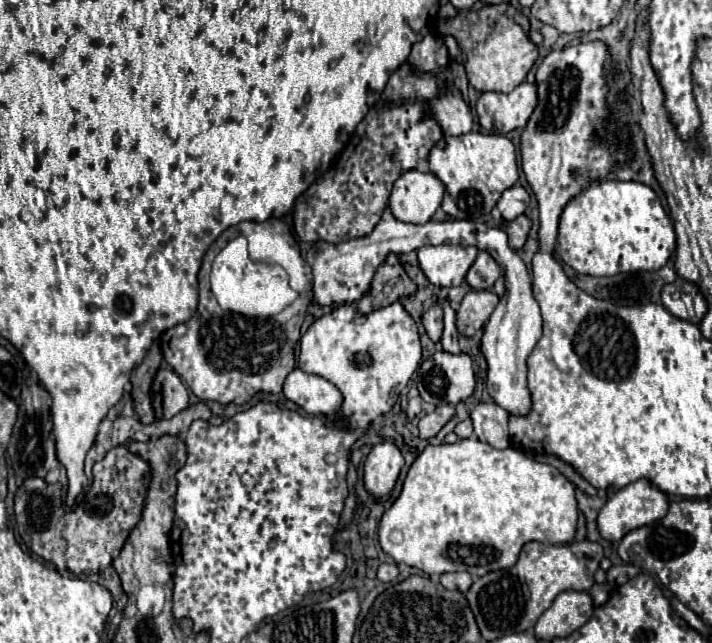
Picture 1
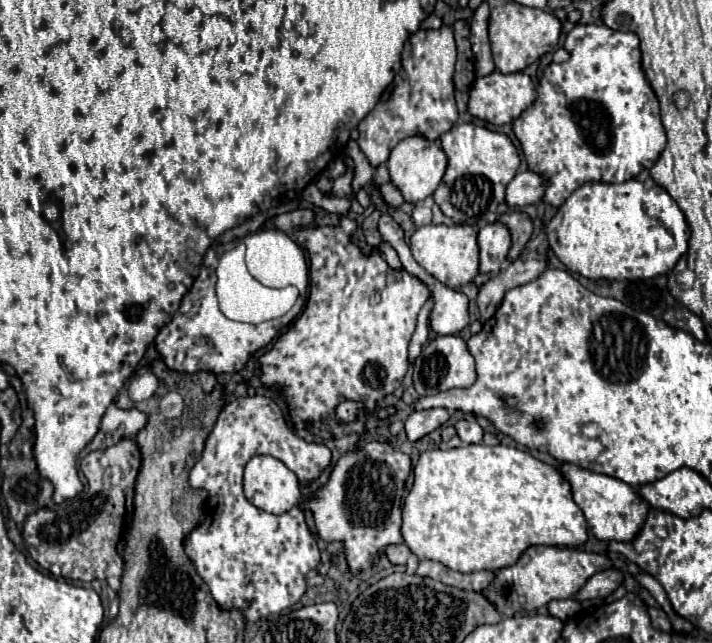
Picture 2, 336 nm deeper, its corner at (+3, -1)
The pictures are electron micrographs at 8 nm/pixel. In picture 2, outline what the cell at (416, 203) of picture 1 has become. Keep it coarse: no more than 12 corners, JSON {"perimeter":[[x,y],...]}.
{"perimeter":[[410,136],[390,152],[388,172],[418,204],[444,178],[446,156]]}

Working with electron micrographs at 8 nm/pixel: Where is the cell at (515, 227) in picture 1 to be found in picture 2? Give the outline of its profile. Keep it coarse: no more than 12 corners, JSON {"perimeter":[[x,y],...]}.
{"perimeter":[[524,212],[498,218],[512,236],[508,258],[520,256],[532,234],[532,220]]}

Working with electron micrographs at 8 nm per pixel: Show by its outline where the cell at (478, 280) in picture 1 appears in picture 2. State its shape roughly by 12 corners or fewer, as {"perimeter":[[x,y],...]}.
{"perimeter":[[508,228],[478,232],[480,272],[496,274],[510,248]]}

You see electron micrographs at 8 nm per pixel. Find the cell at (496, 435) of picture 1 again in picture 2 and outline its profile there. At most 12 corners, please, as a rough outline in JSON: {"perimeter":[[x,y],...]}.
{"perimeter":[[476,420],[456,422],[456,432],[466,444],[482,442]]}

